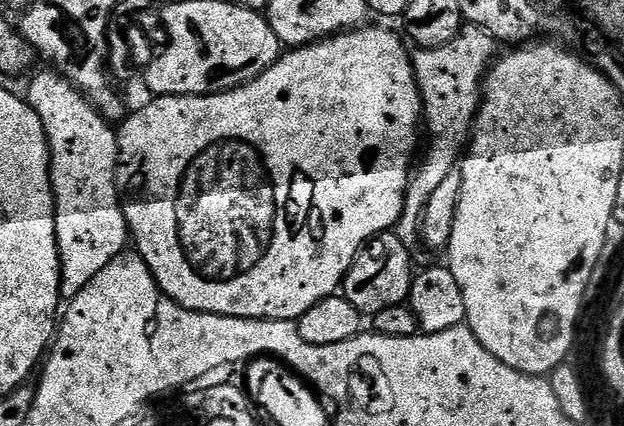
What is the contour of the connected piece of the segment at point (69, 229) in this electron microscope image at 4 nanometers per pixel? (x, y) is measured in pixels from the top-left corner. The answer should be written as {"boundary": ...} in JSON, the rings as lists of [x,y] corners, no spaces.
{"boundary":[[[53,69],[42,71],[33,79],[26,100],[42,120],[47,137],[56,201],[60,296],[69,301],[89,285],[98,271],[125,252],[130,234],[116,185],[119,149],[115,128],[87,102],[87,96],[60,73]]]}

